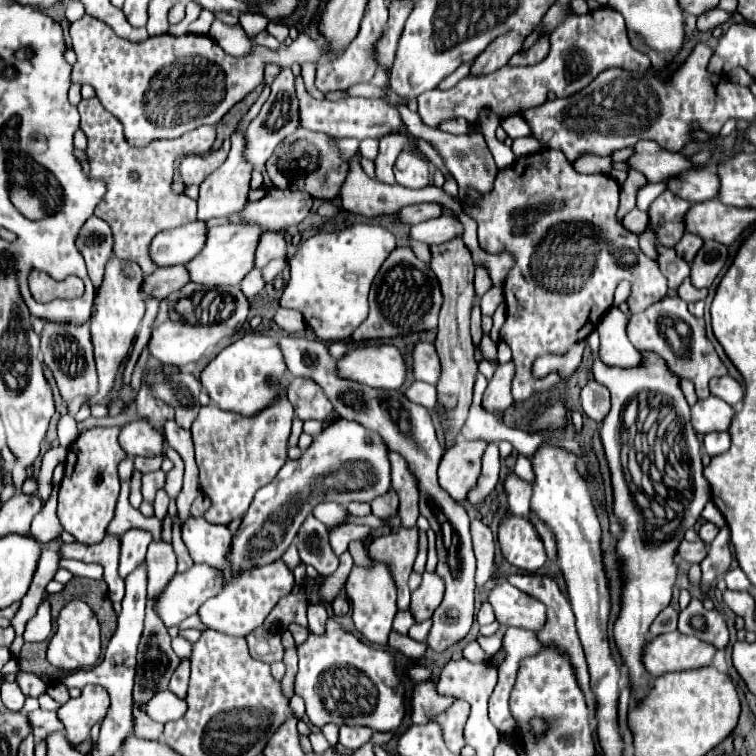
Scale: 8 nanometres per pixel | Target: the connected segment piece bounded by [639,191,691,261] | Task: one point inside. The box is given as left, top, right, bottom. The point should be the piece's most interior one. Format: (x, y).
(664, 226)

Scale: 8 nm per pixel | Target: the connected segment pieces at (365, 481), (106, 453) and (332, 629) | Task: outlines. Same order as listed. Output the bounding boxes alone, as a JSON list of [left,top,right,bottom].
[[229,419,391,573],[57,427,127,545],[295,617,405,733]]

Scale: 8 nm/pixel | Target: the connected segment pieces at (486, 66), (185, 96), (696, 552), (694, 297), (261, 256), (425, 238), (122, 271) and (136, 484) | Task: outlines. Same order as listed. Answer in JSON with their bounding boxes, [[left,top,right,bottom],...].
[[469,33,525,75],[69,15,323,147],[677,541,709,563],[677,279,707,303],[255,231,285,267],[409,211,463,245],[75,255,145,421],[129,469,143,507]]

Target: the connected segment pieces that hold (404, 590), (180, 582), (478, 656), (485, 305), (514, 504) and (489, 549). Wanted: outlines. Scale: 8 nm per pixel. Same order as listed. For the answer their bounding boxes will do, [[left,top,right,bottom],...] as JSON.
[[369,527,417,610],[153,565,225,629],[463,641,487,663],[479,287,503,315],[503,473,531,515],[471,519,495,587]]

